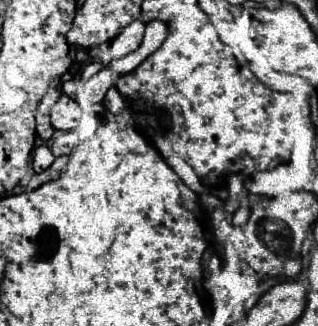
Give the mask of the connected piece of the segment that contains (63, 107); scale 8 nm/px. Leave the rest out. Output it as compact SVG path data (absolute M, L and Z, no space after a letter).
M65 94L57 100L51 110L51 126L55 130L73 130L79 126L79 108Z

